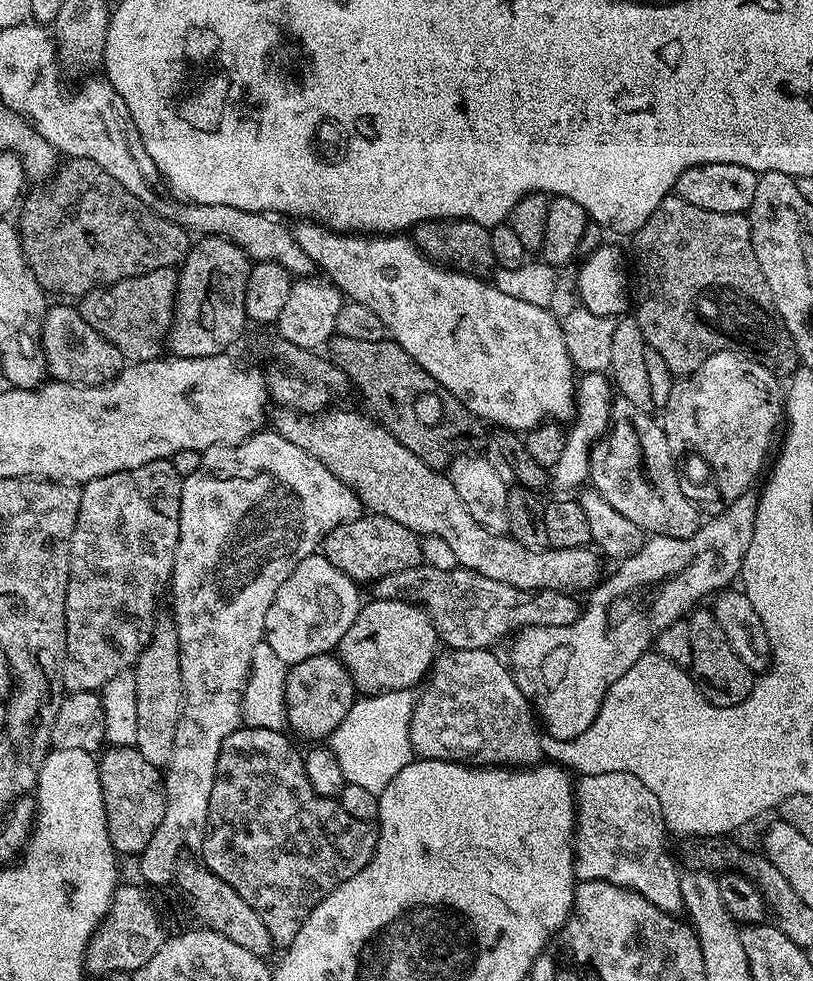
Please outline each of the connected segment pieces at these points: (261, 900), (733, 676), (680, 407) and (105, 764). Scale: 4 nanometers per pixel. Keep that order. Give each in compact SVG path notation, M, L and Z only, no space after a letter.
M241 726L236 729L234 734L230 734L230 738L226 738L226 742L222 742L222 750L218 754L214 790L210 790L208 826L204 830L202 841L202 849L204 848L202 862L215 876L222 878L230 886L234 886L238 890L238 894L242 894L242 898L246 898L246 902L258 914L258 918L262 918L262 922L266 922L266 930L270 930L270 938L273 945L276 946L280 946L280 944L287 946L294 942L298 930L302 930L306 918L316 909L318 902L322 902L326 898L326 894L330 894L338 886L342 886L342 882L354 878L354 874L358 874L358 870L362 870L370 862L370 858L376 852L378 839L378 828L375 823L354 818L343 809L339 799L319 796L315 792L310 778L307 777L304 765L305 757L301 750L299 752L286 737L284 732Z
M700 606L687 617L690 630L690 650L692 651L692 667L690 675L696 682L696 688L708 699L713 709L734 706L745 700L752 693L754 674L734 654L726 634L722 634L722 626L718 626L716 615L707 607Z
M719 352L706 358L698 370L677 379L670 402L662 412L668 415L667 431L675 439L677 436L684 440L690 451L697 452L708 463L721 501L736 500L749 492L756 479L761 479L760 470L776 423L782 420L782 384L752 357Z
M134 746L107 749L109 752L98 760L102 796L106 806L108 819L108 836L112 840L117 853L133 852L139 854L146 850L150 838L154 838L154 830L162 826L162 814L166 814L166 798L164 778L161 769L155 768Z

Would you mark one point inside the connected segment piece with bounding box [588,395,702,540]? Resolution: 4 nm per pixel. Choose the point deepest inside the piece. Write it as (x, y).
(632, 467)

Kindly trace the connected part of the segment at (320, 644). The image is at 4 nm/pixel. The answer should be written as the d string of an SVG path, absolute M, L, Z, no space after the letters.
M323 554L302 558L290 578L282 582L270 610L266 610L264 640L270 650L289 666L323 652L332 652L360 613L362 599L356 588L359 588L357 581L338 570Z

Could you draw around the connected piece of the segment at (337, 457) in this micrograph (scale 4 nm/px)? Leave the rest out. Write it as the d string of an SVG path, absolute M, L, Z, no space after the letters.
M280 406L271 413L270 428L277 436L286 438L286 442L294 442L294 446L306 450L306 454L310 454L318 462L322 462L322 466L326 466L326 470L330 470L330 474L334 474L334 478L347 484L360 497L361 505L369 513L390 518L394 522L406 526L421 538L425 536L442 538L442 542L446 542L446 546L450 546L450 551L453 552L459 567L474 570L486 578L494 578L494 582L506 582L518 590L527 592L554 590L572 594L577 591L575 588L591 590L596 587L602 576L600 573L601 557L591 547L553 548L549 546L536 548L533 545L518 542L511 534L491 532L486 530L486 526L478 526L478 522L474 522L474 518L470 518L470 510L466 510L462 498L458 498L458 490L454 490L451 475L426 466L426 462L422 462L422 458L418 458L418 454L406 450L406 446L402 446L402 442L398 442L398 438L389 434L383 424L374 422L371 415L368 417L363 416L360 412L332 411L325 410L313 414Z

